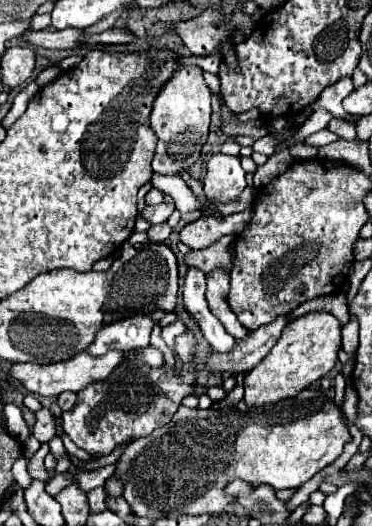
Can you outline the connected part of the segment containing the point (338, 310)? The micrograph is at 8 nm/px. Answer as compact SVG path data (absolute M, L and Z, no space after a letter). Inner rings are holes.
M338 291L338 293L332 293L332 295L324 295L324 297L316 297L316 299L310 299L302 305L298 305L294 311L292 311L292 319L300 317L300 315L306 315L310 311L330 311L336 319L340 319L344 325L348 323L350 315L348 315L348 305L346 305L346 293Z

